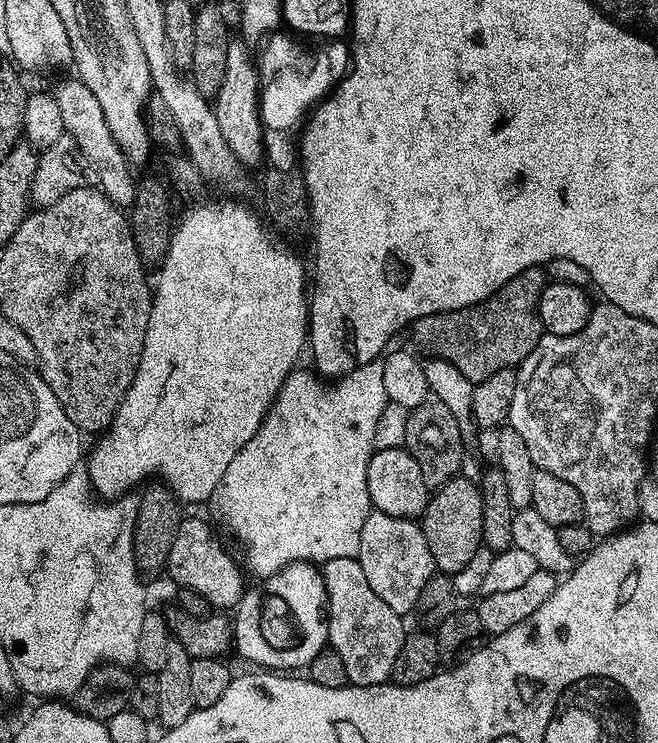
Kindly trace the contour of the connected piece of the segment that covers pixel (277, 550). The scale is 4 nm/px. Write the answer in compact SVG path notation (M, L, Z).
M380 358L366 362L366 366L358 366L350 374L329 383L332 384L329 388L323 388L319 384L321 381L315 371L309 370L307 372L304 366L293 368L291 374L286 378L286 382L282 382L282 390L278 390L258 434L254 434L254 438L250 438L250 442L246 442L246 446L242 446L242 450L238 450L238 454L234 454L234 462L230 462L226 474L222 474L222 482L220 487L216 489L214 504L221 508L225 518L225 526L244 543L244 552L248 555L248 564L252 567L254 575L267 578L278 574L278 570L282 570L288 564L301 562L323 564L334 558L357 557L359 555L362 526L366 522L368 513L373 511L370 490L366 482L368 463L376 448L375 431L378 430L379 418L382 417L383 408L389 403L386 386L382 382L383 365L383 359Z

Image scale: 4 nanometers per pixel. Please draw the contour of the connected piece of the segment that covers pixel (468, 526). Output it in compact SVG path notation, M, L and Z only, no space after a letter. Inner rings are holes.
M467 475L455 476L441 488L435 489L428 497L428 505L422 517L424 537L430 546L432 563L440 574L451 574L462 570L470 562L474 550L482 547L483 538L482 514L483 500L479 487L468 481Z

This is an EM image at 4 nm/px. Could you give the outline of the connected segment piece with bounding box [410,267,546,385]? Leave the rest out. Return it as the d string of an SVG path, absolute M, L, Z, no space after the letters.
M543 267L522 270L490 298L474 306L419 316L410 325L412 340L425 357L450 362L473 385L481 384L490 374L498 374L498 370L523 364L534 346L538 346L542 335L538 302L545 283Z

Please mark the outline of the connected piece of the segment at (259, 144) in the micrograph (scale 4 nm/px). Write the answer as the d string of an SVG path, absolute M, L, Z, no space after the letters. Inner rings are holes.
M233 39L226 50L226 74L222 77L222 86L214 98L216 117L218 118L218 130L222 130L222 138L226 140L226 146L234 152L234 158L243 164L245 168L252 170L254 166L264 163L263 124L260 121L260 90L261 81L258 79L258 68L254 63L254 56L248 53L248 48L243 44L243 39Z

